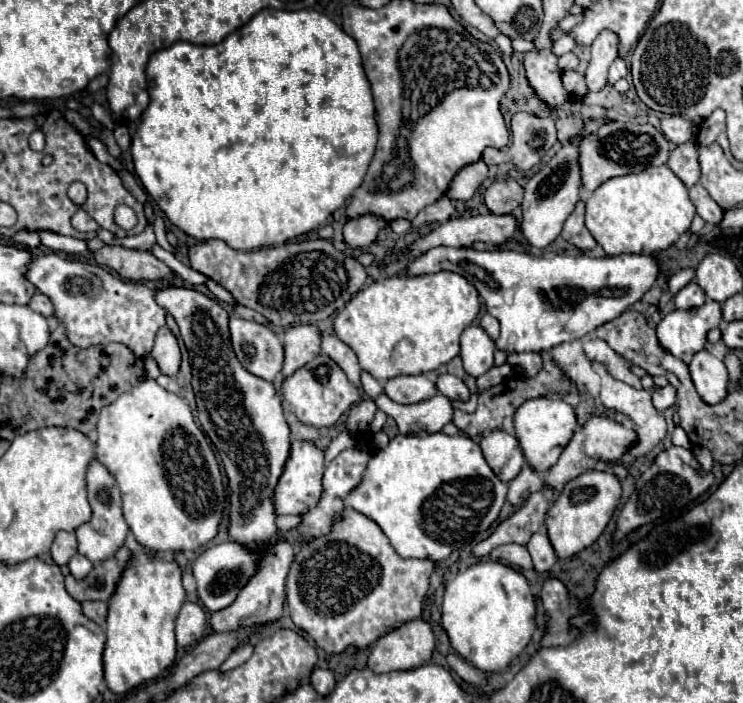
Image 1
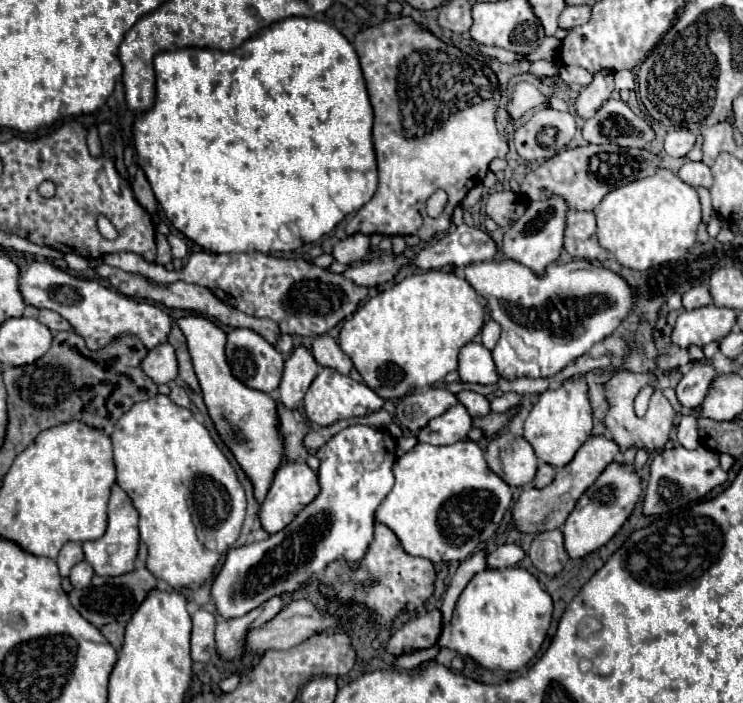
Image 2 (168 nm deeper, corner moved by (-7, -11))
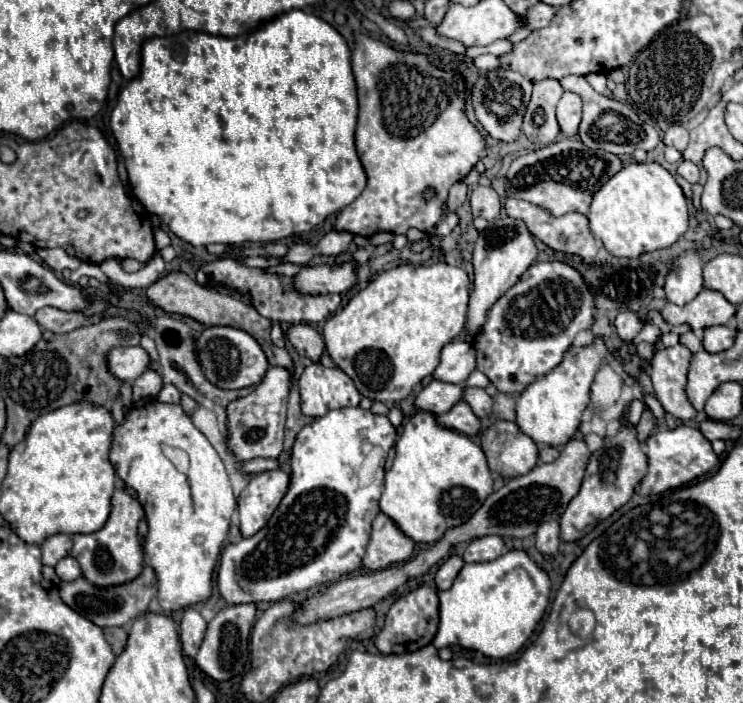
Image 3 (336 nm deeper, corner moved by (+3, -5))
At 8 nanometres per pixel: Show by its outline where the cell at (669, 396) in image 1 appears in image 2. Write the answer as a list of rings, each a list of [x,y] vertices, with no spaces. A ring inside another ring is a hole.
[[[710,361],[694,363],[692,369],[682,377],[682,381],[676,387],[678,401],[688,409],[702,405],[706,399],[708,385],[714,381],[714,375],[718,375],[718,371]]]

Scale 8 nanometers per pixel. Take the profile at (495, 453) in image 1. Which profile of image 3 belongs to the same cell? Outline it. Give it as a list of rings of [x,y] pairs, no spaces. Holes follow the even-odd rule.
[[[496,421],[480,435],[480,447],[488,467],[504,479],[528,473],[538,463],[536,443],[524,435],[516,423]]]

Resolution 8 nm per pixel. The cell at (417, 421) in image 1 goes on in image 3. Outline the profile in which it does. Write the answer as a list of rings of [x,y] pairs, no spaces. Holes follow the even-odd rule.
[[[458,401],[450,411],[436,415],[436,423],[440,427],[454,429],[454,431],[464,433],[464,435],[474,435],[480,429],[480,421],[472,413],[472,409],[470,409],[470,405],[466,401]]]

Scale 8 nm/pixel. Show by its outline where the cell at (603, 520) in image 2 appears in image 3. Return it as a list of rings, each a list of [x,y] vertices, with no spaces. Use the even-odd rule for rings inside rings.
[[[620,427],[616,437],[606,437],[604,447],[594,451],[590,457],[580,493],[568,503],[566,511],[560,517],[562,541],[574,535],[580,535],[582,539],[584,537],[582,531],[586,531],[590,525],[596,525],[598,521],[608,519],[616,509],[626,505],[644,473],[646,473],[646,455],[642,451],[640,441],[636,439],[634,427]]]

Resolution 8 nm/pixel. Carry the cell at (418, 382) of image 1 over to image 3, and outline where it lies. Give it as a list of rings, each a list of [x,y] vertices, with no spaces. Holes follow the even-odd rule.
[[[432,381],[426,387],[420,387],[414,399],[414,407],[426,413],[446,413],[454,403],[462,399],[462,385],[444,383],[444,381]]]

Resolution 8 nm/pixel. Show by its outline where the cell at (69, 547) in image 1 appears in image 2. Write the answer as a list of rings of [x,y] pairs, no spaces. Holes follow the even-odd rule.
[[[68,541],[68,543],[60,549],[60,553],[58,553],[58,557],[56,557],[60,575],[62,575],[62,577],[68,577],[70,569],[72,569],[76,563],[80,563],[80,561],[84,561],[82,545],[80,545],[80,543],[74,543],[74,541]]]

